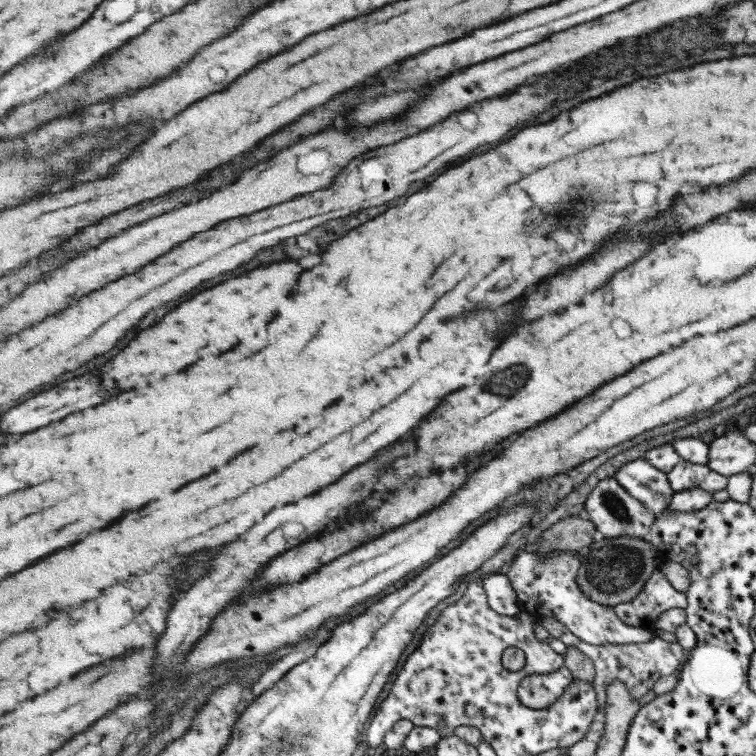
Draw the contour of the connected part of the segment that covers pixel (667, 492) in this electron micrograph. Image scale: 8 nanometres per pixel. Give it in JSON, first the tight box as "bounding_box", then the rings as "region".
{"bounding_box":[614,459,676,516],"region":[[[644,459],[629,462],[614,478],[655,516],[670,508],[676,494],[668,474],[655,469]]]}

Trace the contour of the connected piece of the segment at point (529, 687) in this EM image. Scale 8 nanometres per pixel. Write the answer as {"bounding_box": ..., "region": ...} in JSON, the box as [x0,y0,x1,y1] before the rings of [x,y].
{"bounding_box":[519,666,574,709],"region":[[[563,666],[551,674],[531,674],[525,677],[519,686],[519,700],[533,709],[542,709],[559,702],[561,696],[567,694],[574,681],[573,672]]]}

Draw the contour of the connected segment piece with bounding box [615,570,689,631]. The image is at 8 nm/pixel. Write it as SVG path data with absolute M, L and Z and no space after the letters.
M657 570L635 599L618 604L615 609L625 624L653 631L654 623L663 612L671 608L686 609L688 604L687 593L679 592L666 575Z

